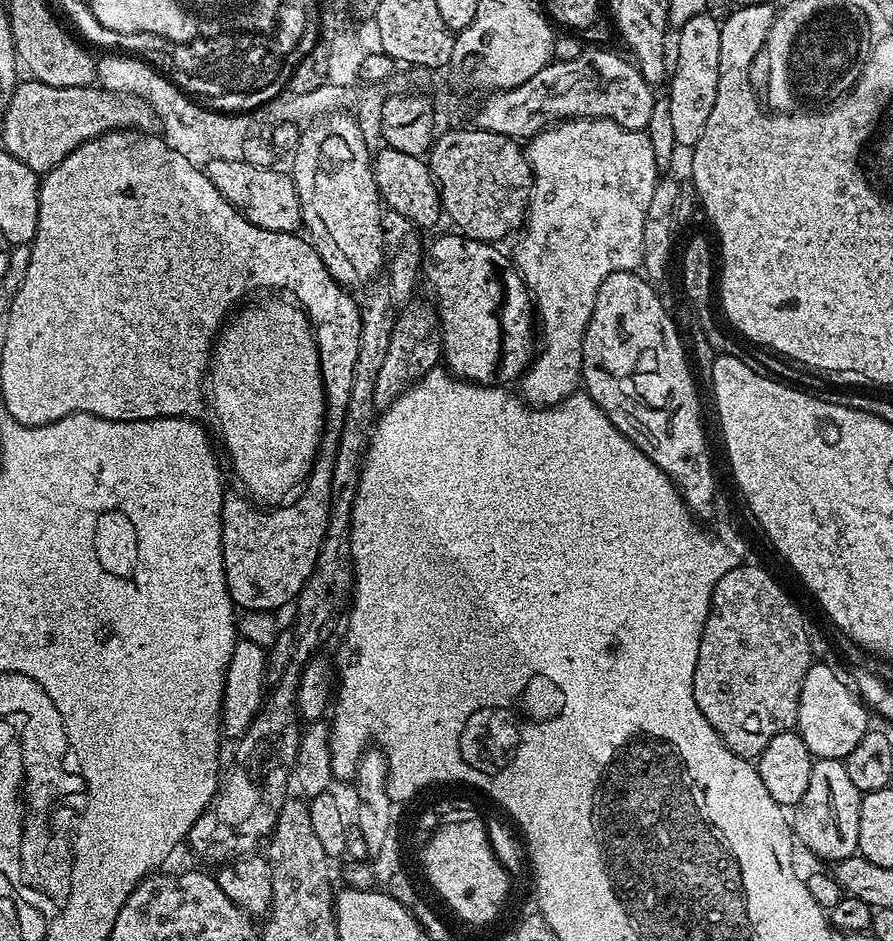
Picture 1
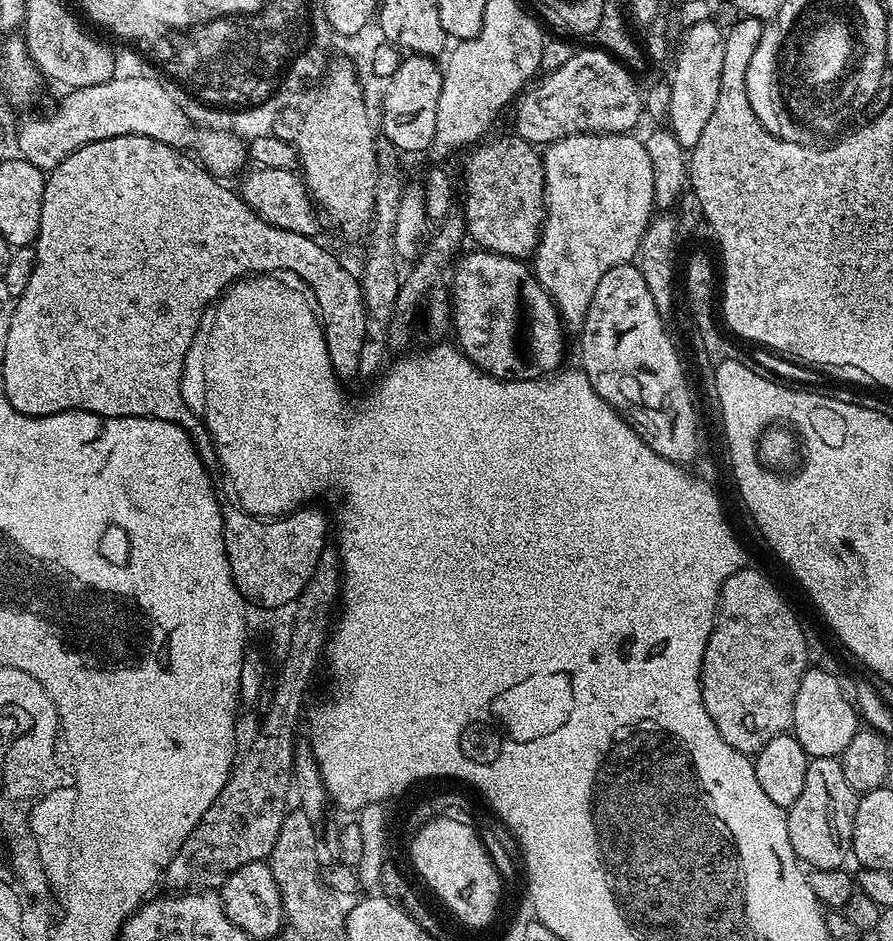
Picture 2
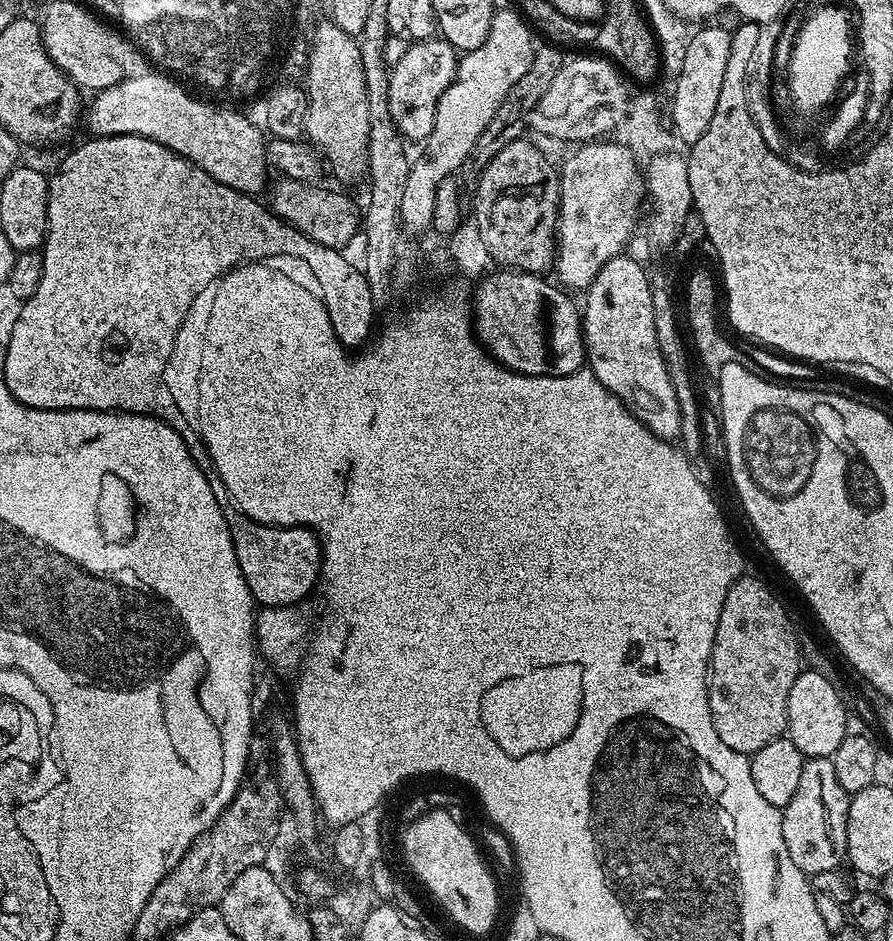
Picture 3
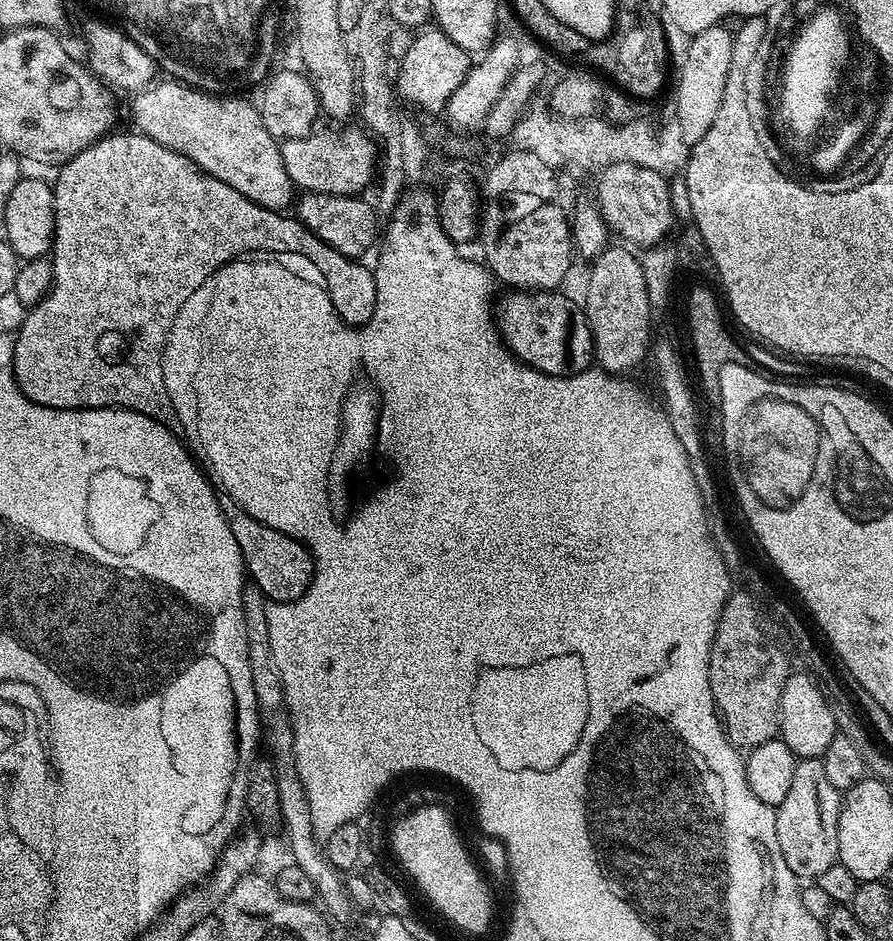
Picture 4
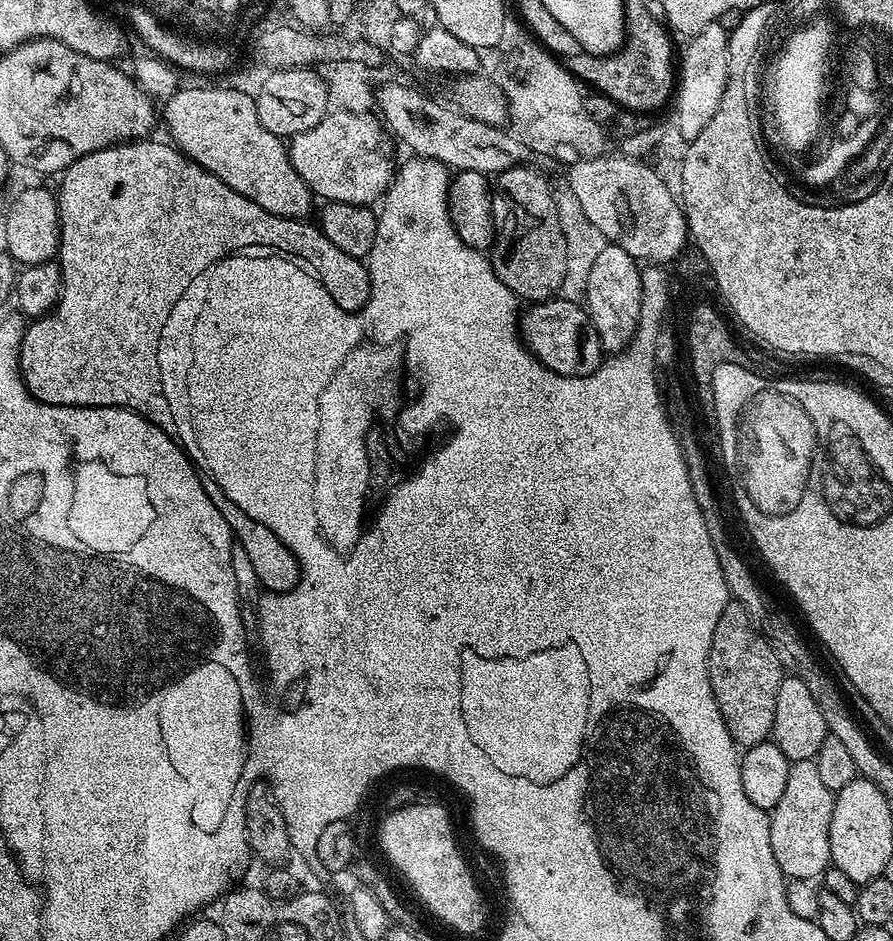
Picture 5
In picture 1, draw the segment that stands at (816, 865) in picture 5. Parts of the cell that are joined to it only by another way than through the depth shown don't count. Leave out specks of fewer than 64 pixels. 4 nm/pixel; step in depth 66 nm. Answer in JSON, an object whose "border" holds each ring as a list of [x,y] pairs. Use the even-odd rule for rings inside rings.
{"border":[[[813,759],[806,794],[802,794],[790,816],[795,839],[799,843],[801,840],[814,855],[821,856],[824,860],[832,860],[831,862],[857,855],[861,795],[858,786],[854,786],[850,779],[843,760]]]}

